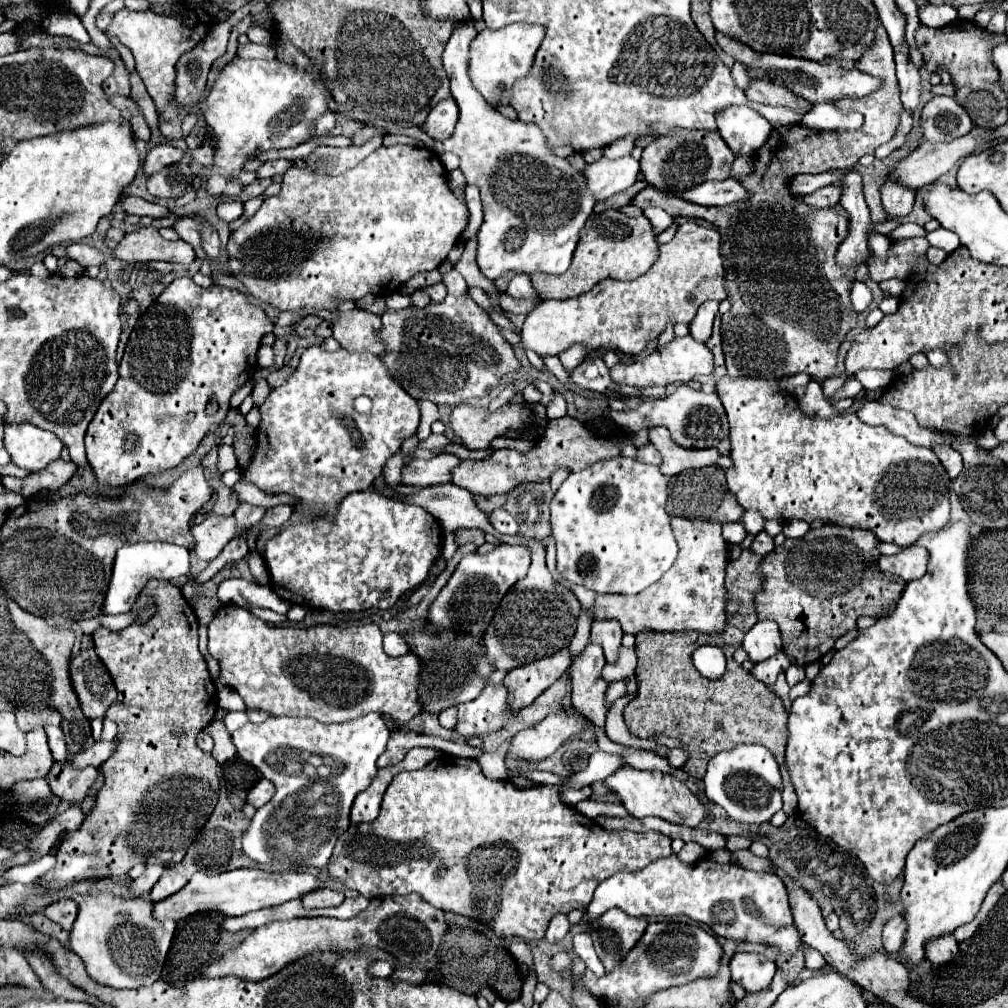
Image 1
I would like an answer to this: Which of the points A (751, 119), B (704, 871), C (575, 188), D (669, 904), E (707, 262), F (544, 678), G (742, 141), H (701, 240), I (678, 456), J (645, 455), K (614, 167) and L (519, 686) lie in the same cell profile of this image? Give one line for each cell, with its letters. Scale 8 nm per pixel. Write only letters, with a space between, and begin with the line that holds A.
A G
B D
C
E H
F L
I
J
K

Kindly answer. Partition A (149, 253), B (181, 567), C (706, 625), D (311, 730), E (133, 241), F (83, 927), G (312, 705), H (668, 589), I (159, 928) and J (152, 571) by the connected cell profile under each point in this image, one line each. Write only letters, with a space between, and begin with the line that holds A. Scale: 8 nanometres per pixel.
A E
B J
C H
D
F I
G

